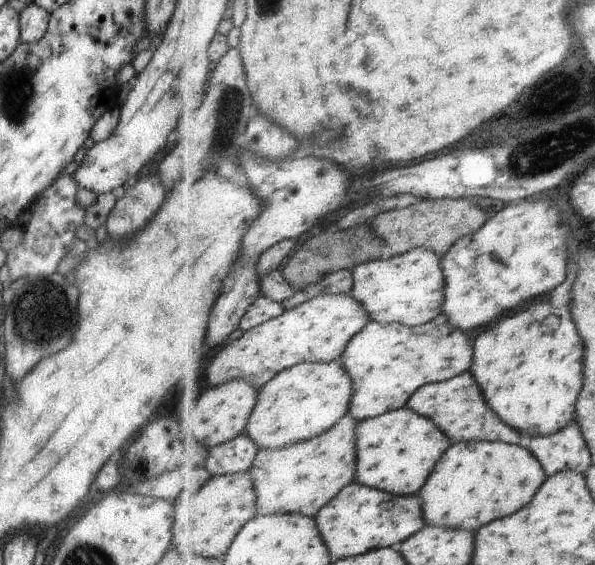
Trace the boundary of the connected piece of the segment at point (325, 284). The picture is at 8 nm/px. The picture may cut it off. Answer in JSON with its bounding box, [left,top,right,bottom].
[282,272,355,310]

